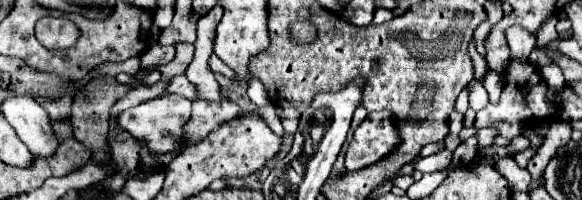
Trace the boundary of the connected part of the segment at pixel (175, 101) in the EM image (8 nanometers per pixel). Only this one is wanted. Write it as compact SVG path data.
M163 94L121 112L119 126L133 134L133 138L147 142L151 154L173 154L183 146L183 126L187 124L187 118L191 118L191 102L179 94Z

